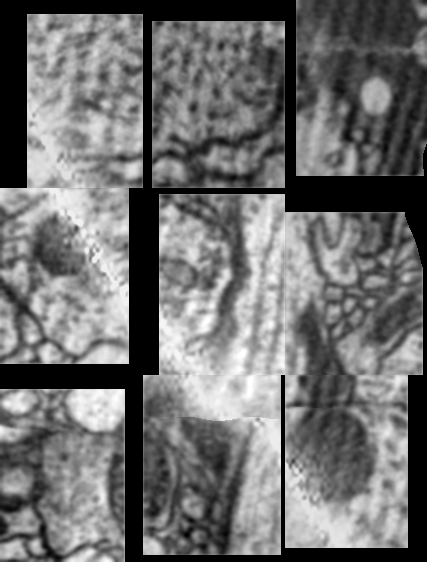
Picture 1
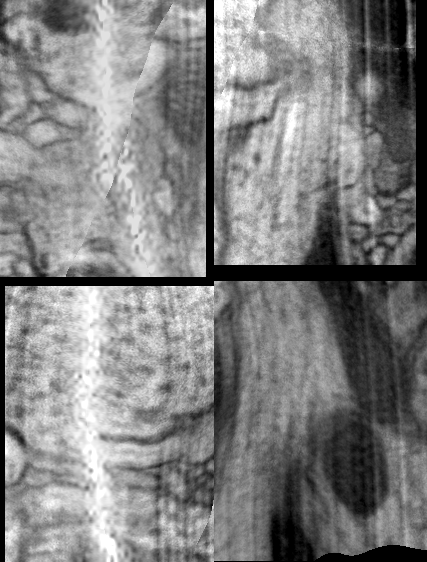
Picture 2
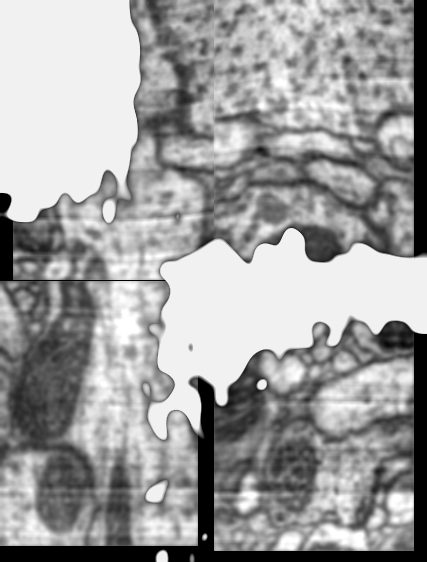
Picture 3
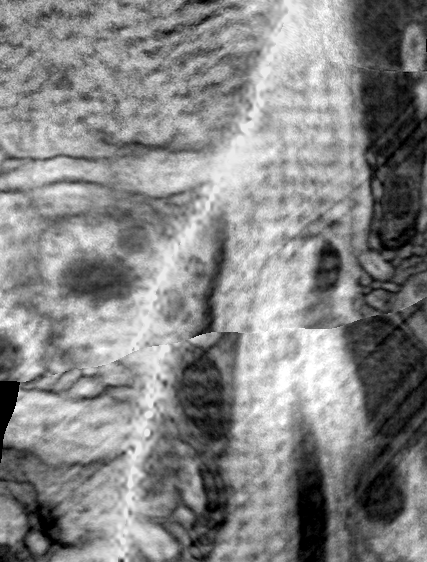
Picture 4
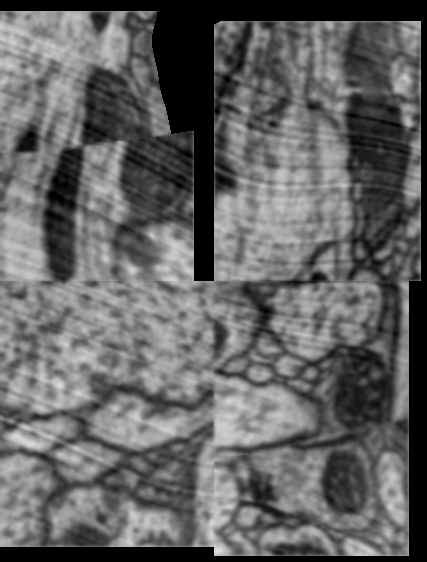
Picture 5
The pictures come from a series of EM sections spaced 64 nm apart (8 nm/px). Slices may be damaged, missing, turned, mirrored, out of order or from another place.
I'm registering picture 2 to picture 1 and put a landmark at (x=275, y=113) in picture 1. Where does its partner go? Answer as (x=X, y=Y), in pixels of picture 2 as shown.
(x=290, y=63)

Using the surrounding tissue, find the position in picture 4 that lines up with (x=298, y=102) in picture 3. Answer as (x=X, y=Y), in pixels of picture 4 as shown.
(x=85, y=133)

